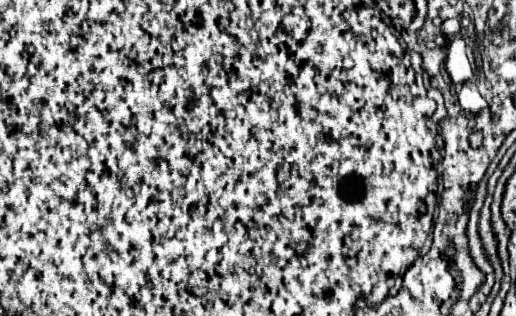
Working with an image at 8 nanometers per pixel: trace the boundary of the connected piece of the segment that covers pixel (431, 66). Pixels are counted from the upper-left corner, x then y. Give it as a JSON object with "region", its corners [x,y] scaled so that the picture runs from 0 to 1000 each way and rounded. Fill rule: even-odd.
{"region":[[[849,149],[849,155],[829,161],[822,180],[826,180],[822,212],[826,212],[826,225],[833,231],[833,244],[841,250],[841,244],[845,244],[845,231],[853,231],[853,225],[860,218],[860,199],[857,199],[857,187],[860,187],[860,161]]]}

